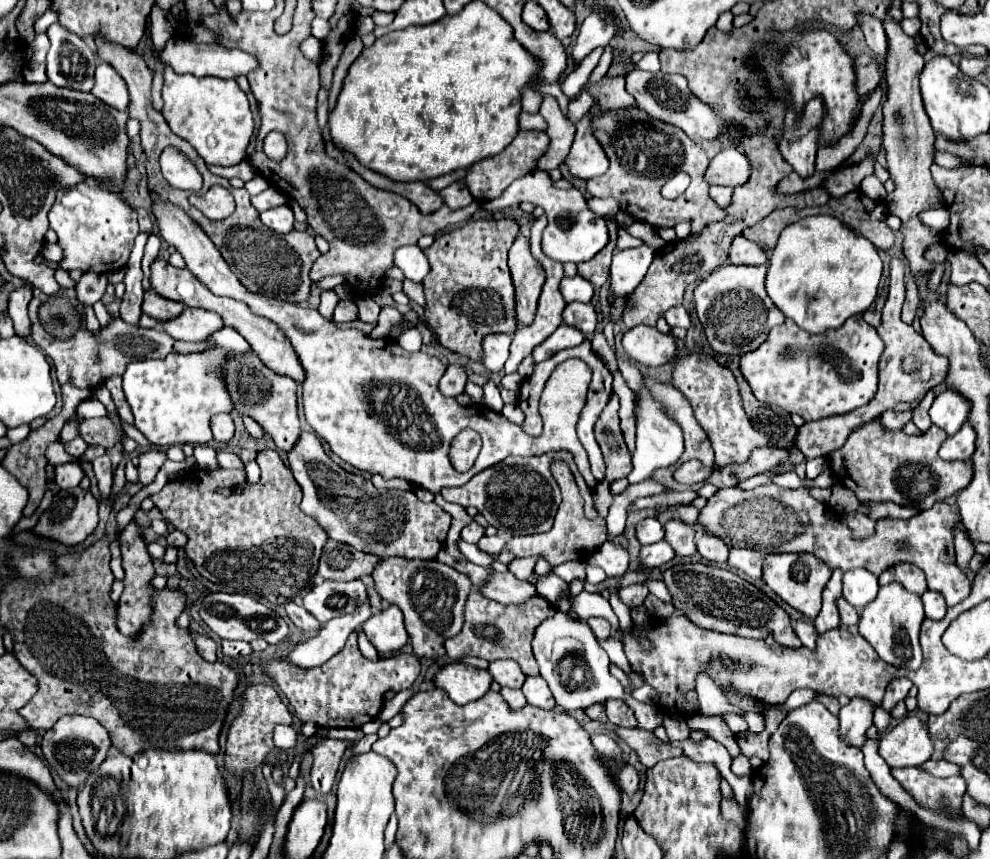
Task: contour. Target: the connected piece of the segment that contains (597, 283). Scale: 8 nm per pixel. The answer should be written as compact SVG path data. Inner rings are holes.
M604 217L604 221L608 227L608 235L610 235L606 249L602 249L602 253L598 253L598 257L592 257L590 261L578 265L578 275L588 279L594 285L594 289L600 289L606 283L608 271L610 271L610 261L612 261L612 251L616 247L616 223L612 223L606 217Z

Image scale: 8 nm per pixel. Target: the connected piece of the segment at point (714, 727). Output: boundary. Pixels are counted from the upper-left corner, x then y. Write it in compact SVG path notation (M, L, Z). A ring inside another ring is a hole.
M692 716L687 720L689 729L700 729L708 737L722 743L732 758L740 755L740 748L734 734L719 716Z

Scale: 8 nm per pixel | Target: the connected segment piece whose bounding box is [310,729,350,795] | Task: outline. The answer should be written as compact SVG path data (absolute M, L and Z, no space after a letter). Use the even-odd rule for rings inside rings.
M318 729L318 735L320 735L320 741L312 747L314 763L310 769L310 779L312 779L312 787L318 793L326 795L326 793L330 793L330 789L336 781L336 771L338 771L340 759L350 743L326 737L326 729Z

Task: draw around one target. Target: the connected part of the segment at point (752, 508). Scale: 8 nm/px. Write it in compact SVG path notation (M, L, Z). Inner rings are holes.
M774 483L750 491L726 487L716 491L706 507L700 509L696 525L706 533L720 537L730 549L750 547L764 553L810 553L824 561L832 571L842 569L844 573L862 567L880 575L890 565L912 561L926 573L928 589L938 591L950 607L970 595L968 577L958 569L954 553L954 531L960 525L960 515L946 501L940 501L932 509L920 511L910 519L878 519L874 535L858 541L840 517L832 517L828 507L810 495L808 487L782 489ZM902 541L908 541L906 551L896 549L896 543Z

